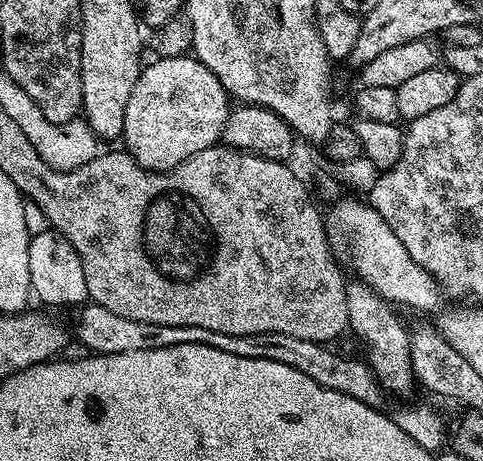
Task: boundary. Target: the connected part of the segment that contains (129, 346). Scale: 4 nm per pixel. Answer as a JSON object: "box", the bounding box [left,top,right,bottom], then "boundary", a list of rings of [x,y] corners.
{"box":[75,302,386,409],"boundary":[[[89,302],[79,308],[76,319],[75,338],[93,355],[110,353],[135,353],[137,349],[166,349],[170,345],[210,345],[222,349],[222,353],[234,353],[234,357],[250,357],[250,361],[278,361],[278,365],[290,365],[298,373],[306,373],[310,381],[318,381],[326,389],[346,393],[354,401],[380,409],[385,405],[386,392],[376,380],[376,374],[363,358],[347,359],[331,346],[314,341],[302,341],[302,337],[286,337],[286,333],[254,333],[253,335],[231,335],[214,333],[214,329],[179,327],[178,325],[150,325],[146,321],[130,321],[130,317],[118,317],[110,309],[102,309]]]}

